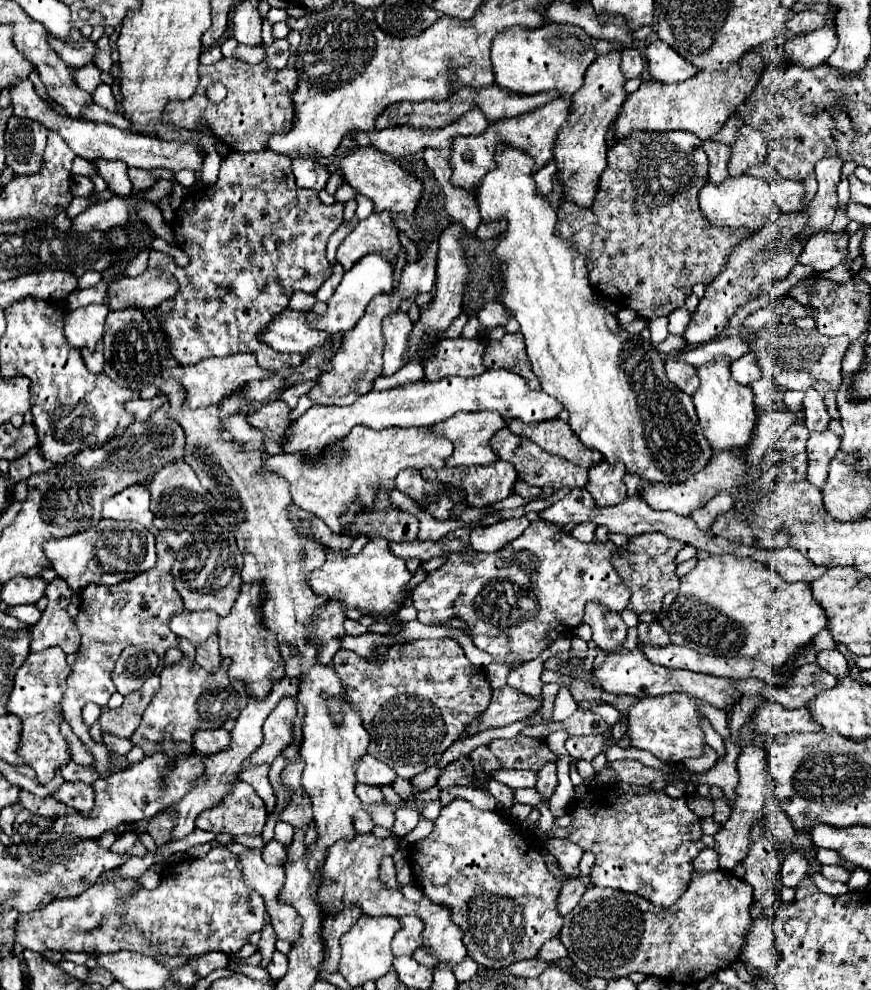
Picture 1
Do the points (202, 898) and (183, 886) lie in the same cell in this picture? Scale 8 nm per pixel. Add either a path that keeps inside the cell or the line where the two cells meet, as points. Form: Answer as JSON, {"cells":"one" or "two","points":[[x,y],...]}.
{"cells":"one","points":[[195,889]]}

